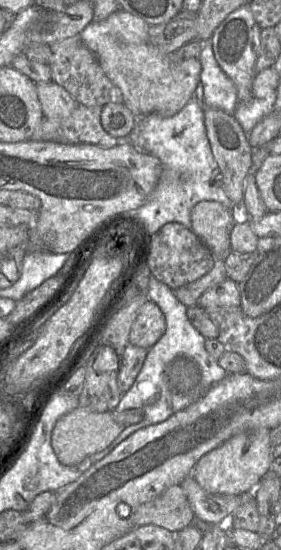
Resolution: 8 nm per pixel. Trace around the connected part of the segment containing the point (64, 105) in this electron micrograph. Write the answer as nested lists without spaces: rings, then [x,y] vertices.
[[[54,81],[35,84],[35,87],[44,118],[66,118],[78,104],[62,86]]]

